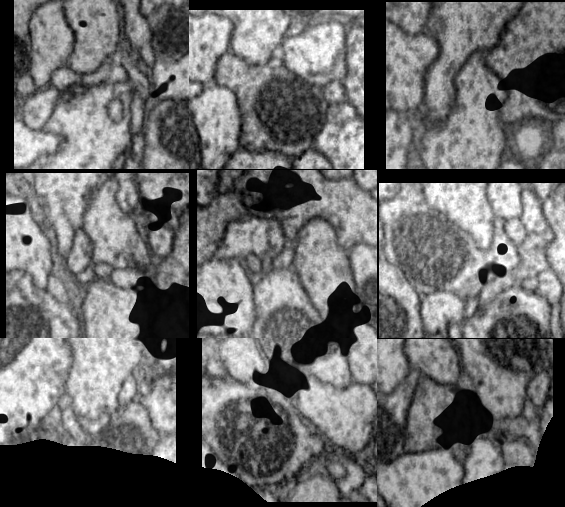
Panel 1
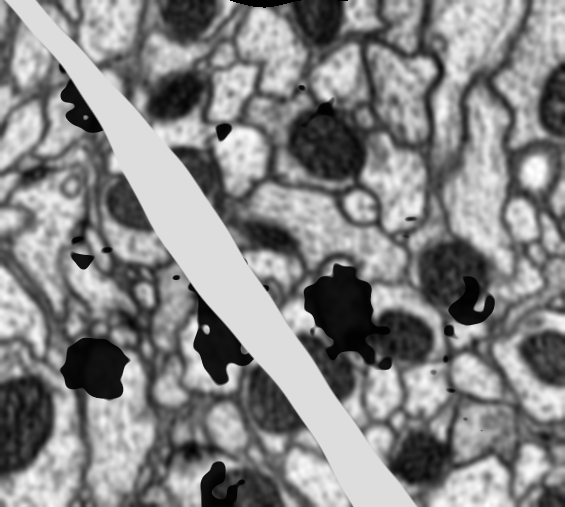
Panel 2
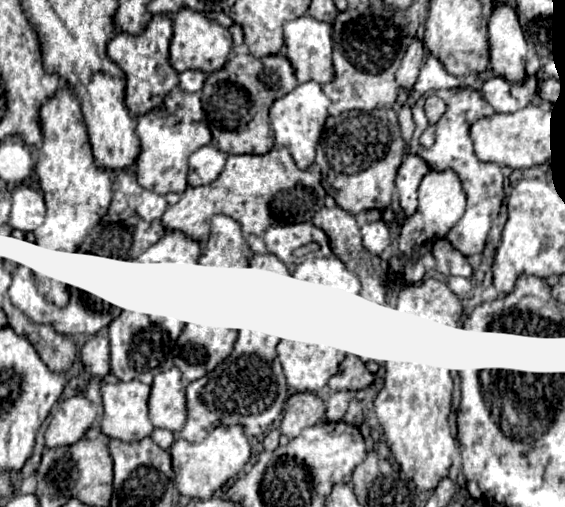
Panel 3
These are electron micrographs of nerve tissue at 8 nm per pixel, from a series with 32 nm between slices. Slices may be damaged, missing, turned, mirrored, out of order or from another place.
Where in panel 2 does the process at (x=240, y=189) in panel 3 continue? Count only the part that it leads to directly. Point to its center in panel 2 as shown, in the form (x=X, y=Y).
(x=295, y=221)

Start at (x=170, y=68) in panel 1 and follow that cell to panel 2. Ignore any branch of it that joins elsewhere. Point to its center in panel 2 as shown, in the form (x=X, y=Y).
(x=180, y=105)

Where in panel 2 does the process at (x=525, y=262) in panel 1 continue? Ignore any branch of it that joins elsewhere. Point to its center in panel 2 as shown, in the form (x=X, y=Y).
(x=560, y=271)

